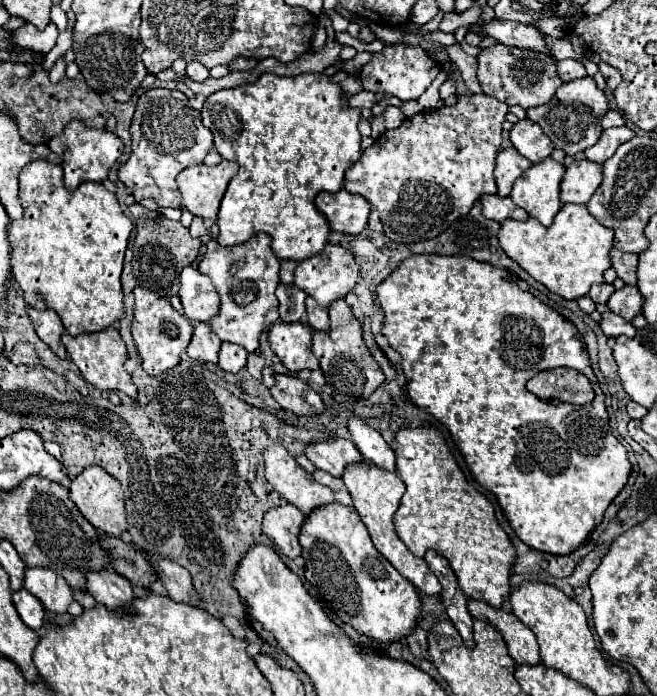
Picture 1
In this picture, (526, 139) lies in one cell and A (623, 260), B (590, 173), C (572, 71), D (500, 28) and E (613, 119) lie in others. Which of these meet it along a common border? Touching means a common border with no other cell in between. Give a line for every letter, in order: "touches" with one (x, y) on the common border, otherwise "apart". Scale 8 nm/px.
A: apart
B: apart
C: apart
D: apart
E: apart

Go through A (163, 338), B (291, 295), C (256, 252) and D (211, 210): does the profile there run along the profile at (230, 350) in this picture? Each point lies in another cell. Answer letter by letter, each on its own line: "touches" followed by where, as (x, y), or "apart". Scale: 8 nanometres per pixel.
A: apart
B: apart
C: touches (237, 345)
D: apart

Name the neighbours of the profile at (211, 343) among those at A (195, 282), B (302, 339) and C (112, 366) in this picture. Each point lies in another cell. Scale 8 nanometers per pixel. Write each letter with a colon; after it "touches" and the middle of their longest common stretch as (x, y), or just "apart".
A: touches (201, 322)
B: apart
C: apart

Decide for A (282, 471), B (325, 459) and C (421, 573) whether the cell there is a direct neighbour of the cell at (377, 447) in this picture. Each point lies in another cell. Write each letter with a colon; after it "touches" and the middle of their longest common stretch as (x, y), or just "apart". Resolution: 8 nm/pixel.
A: apart
B: touches (355, 446)
C: touches (379, 467)

